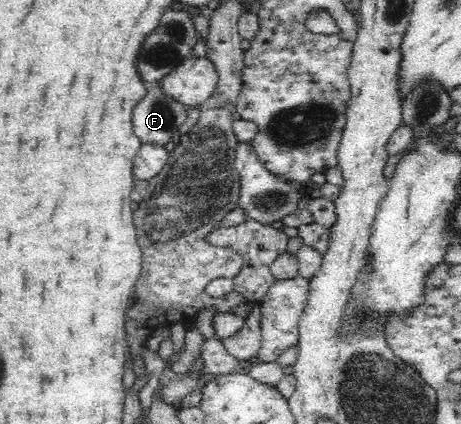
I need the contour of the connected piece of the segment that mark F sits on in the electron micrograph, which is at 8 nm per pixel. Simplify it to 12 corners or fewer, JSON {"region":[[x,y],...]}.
{"region":[[160,82],[134,107],[140,143],[176,141],[188,108]]}

